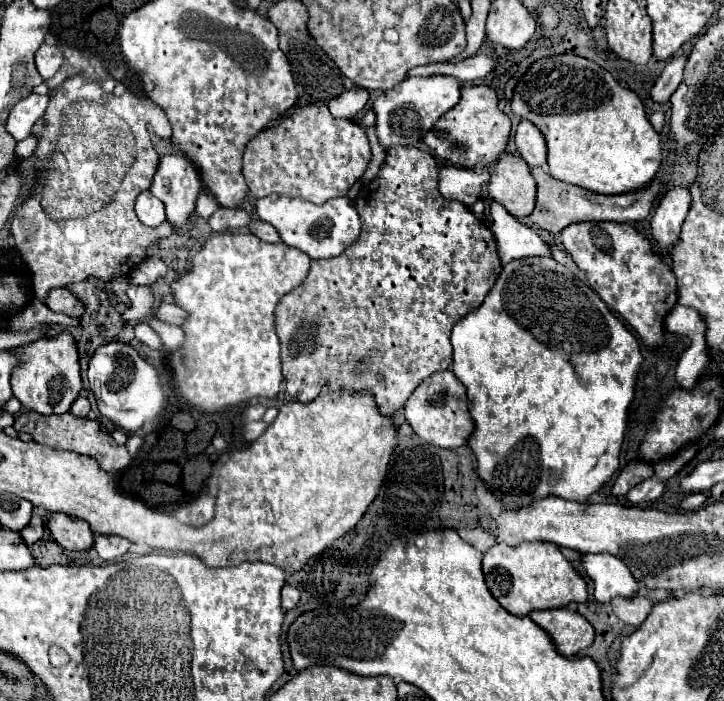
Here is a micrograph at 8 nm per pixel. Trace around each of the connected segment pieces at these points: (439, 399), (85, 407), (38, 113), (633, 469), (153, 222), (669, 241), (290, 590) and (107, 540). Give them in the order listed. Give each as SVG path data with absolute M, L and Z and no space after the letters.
M440 371L424 379L424 383L420 383L410 395L410 399L406 401L404 415L408 425L414 429L414 433L420 439L442 449L464 447L468 441L468 435L472 435L474 431L474 423L466 405L466 389L460 381L454 379L450 371Z
M78 397L78 399L72 403L72 409L70 409L70 413L74 413L76 417L86 417L88 411L90 411L90 403L88 403L86 397Z
M30 93L28 97L20 99L12 107L12 111L10 111L8 119L6 119L6 131L16 141L22 141L22 139L30 137L32 125L44 115L46 105L48 105L48 95L34 95L34 93Z
M634 461L622 469L616 483L612 485L612 493L614 495L626 495L634 485L642 483L644 479L650 479L652 475L654 475L652 465L646 465L642 461Z
M144 191L138 195L136 215L144 225L150 225L150 227L158 227L162 221L166 221L164 203L160 199L156 199L150 191Z
M672 187L660 201L652 217L652 235L662 247L676 245L680 237L680 227L692 205L690 191L684 187Z
M286 583L284 589L282 589L282 607L284 607L284 611L294 609L298 601L300 601L300 591Z
M96 535L94 537L94 549L98 551L98 555L104 561L116 561L118 557L122 557L128 551L130 543L126 539L114 537L114 535Z

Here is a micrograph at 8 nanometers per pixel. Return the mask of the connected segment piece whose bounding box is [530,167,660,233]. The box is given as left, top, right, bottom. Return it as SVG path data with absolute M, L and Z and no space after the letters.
M534 167L532 175L538 183L538 197L536 197L536 207L530 215L530 219L550 231L550 233L560 233L564 227L572 223L582 223L582 221L622 221L622 223L632 223L632 221L642 221L648 217L652 203L656 199L656 193L660 189L660 181L652 181L650 187L628 193L628 195L596 195L592 191L580 189L576 185L568 185L564 181L554 179L544 167Z

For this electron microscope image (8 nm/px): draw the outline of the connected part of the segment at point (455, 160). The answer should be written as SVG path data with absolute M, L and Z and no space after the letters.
M488 85L464 87L460 103L444 113L434 127L424 135L424 143L436 153L436 157L450 161L456 167L490 167L498 161L510 141L510 117L498 107L498 95Z

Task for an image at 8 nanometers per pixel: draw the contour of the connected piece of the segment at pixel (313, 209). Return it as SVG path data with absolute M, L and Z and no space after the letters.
M268 195L256 201L258 217L272 227L276 227L282 243L304 251L310 259L328 259L340 255L348 245L352 245L360 235L360 219L356 215L354 203L348 197L336 197L322 205L314 205L302 199L292 199L284 195Z

